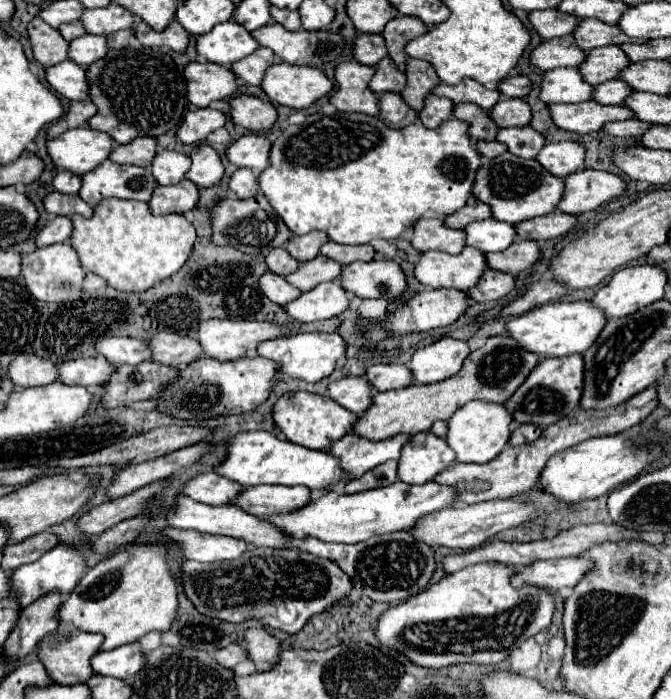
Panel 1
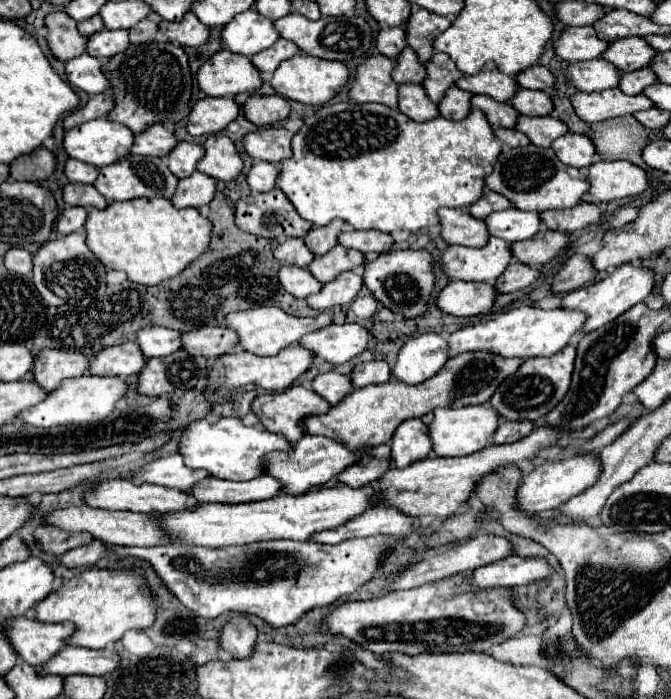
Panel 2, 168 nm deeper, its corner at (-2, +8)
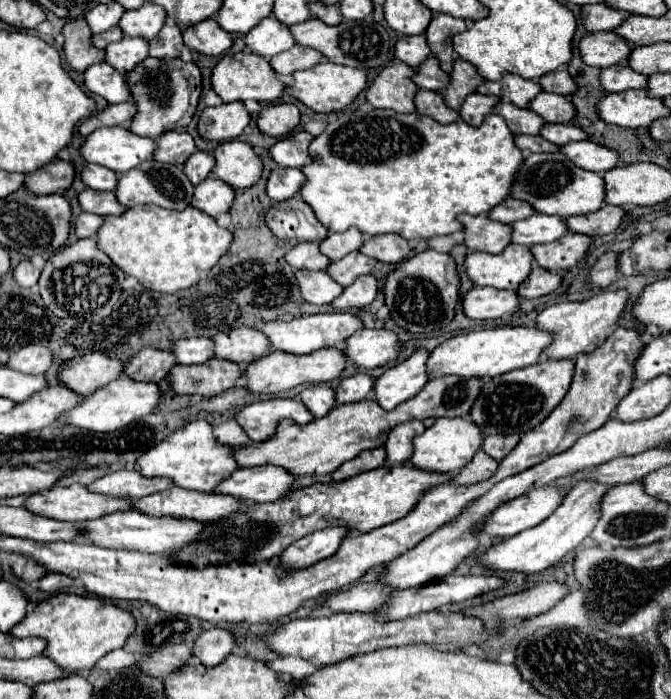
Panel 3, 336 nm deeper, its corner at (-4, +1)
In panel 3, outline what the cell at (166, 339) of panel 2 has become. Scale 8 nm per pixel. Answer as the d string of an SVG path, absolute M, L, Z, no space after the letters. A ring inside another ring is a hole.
M210 338L176 340L172 352L176 352L178 364L206 364L208 360L216 358L214 342Z

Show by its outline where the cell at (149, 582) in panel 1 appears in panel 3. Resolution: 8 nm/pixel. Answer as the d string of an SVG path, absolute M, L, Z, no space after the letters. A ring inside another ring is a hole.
M54 594L48 600L36 604L8 634L16 638L44 638L46 648L42 656L54 660L66 672L84 672L108 652L122 648L124 640L132 634L132 628L132 614L128 610L116 608L110 602L76 594Z

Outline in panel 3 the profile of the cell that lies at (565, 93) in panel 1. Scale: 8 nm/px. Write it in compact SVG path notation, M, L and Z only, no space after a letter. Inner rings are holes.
M616 64L602 70L600 84L604 92L624 92L632 88L644 88L648 84L648 76L632 70L628 64Z

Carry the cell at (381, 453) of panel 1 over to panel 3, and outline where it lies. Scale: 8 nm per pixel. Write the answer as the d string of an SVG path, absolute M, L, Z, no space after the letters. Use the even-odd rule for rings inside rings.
M256 466L238 468L228 478L224 478L212 492L228 494L244 502L272 502L280 500L292 490L294 476L276 466Z

